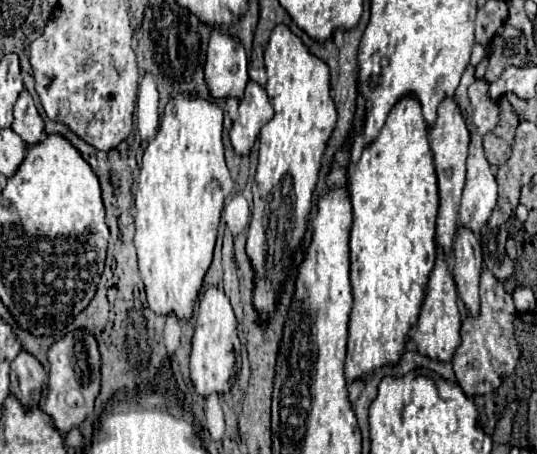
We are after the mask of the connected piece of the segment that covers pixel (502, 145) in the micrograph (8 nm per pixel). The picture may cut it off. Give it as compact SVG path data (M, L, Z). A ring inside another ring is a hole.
M501 95L501 99L499 99L499 109L501 109L499 125L483 137L485 157L493 167L503 165L509 159L511 143L515 137L515 127L519 125L519 117L513 111L513 107L509 105L509 101L505 99L505 95Z

